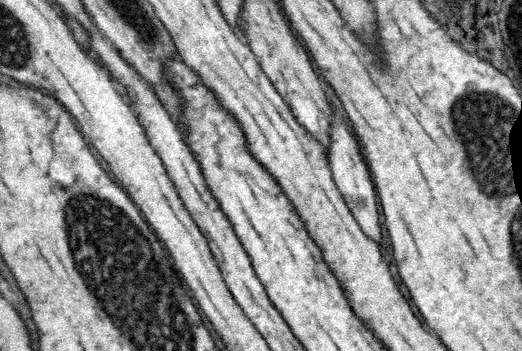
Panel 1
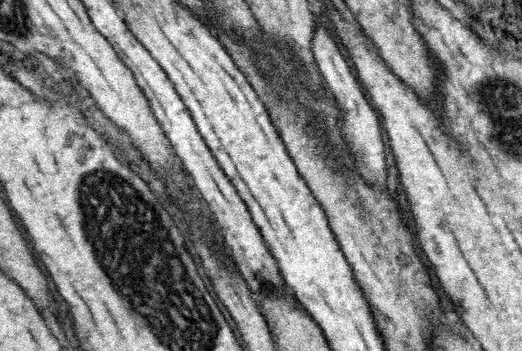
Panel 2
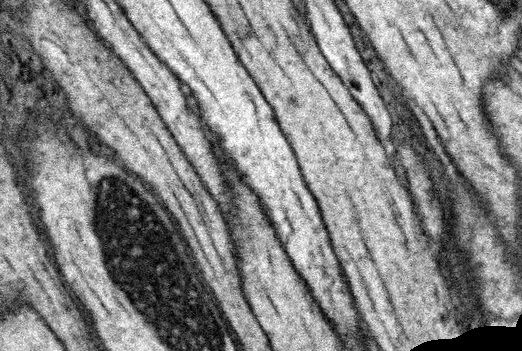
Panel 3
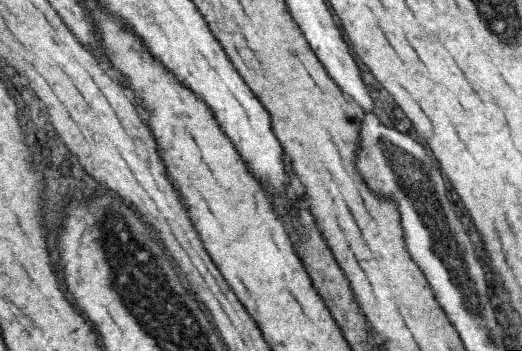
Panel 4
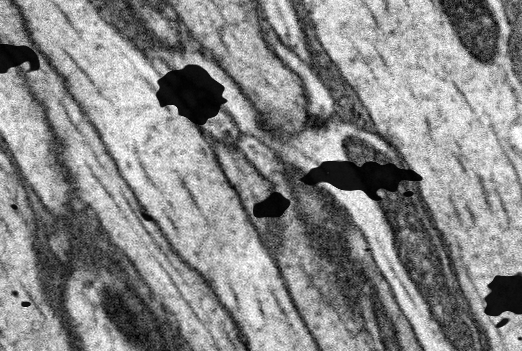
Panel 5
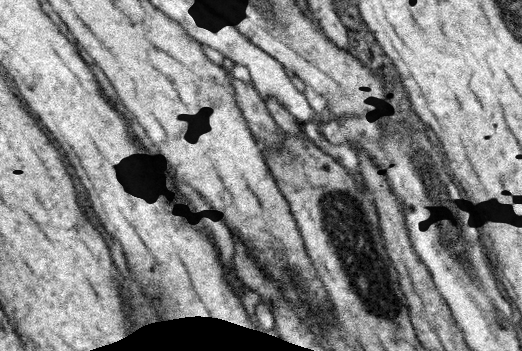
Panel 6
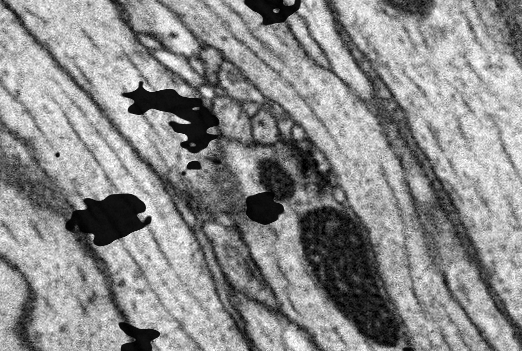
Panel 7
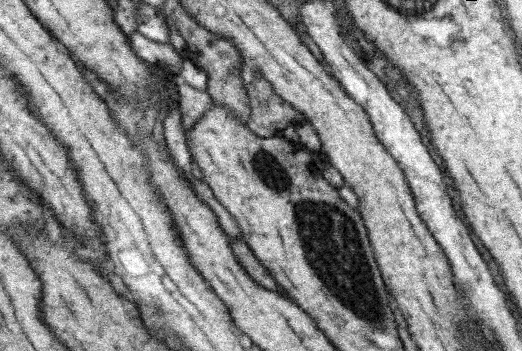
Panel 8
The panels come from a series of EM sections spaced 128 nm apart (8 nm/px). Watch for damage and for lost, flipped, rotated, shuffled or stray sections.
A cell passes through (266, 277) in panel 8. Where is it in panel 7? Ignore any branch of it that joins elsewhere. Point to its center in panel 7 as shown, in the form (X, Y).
(233, 255)

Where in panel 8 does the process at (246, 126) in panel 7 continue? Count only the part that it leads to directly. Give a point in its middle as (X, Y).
(217, 55)

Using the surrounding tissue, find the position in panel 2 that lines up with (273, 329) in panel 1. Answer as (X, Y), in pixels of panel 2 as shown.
(293, 304)

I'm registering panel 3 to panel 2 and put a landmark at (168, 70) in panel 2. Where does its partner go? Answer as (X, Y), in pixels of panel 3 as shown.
(185, 74)

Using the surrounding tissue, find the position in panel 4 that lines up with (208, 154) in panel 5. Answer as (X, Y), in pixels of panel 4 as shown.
(237, 153)

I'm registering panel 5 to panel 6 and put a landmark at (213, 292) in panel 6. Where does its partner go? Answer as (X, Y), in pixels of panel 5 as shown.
(176, 314)

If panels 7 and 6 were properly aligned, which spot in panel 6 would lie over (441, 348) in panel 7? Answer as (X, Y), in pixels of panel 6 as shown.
(446, 328)

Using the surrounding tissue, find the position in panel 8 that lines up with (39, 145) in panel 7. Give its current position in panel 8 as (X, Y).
(40, 136)

